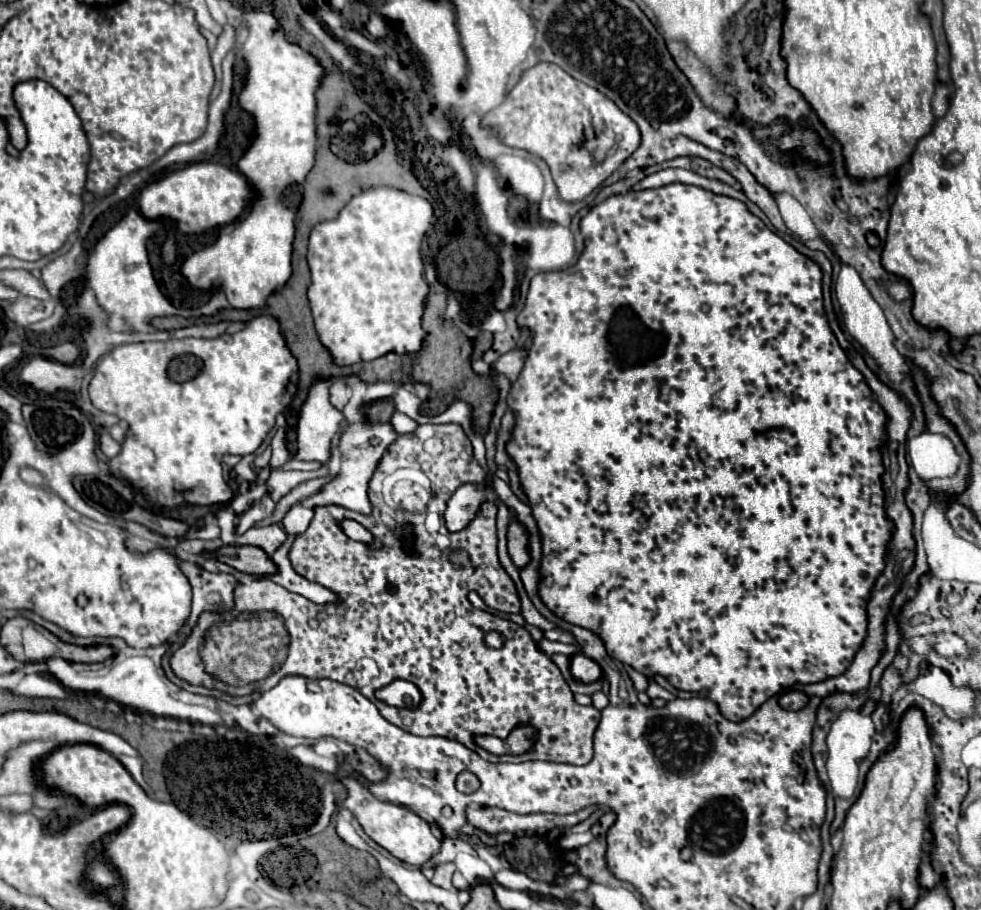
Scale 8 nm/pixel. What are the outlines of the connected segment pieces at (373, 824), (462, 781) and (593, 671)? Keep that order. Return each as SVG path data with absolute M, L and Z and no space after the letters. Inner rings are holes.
M342 777L342 783L348 791L348 797L344 801L346 809L350 809L354 813L354 817L364 827L366 835L372 837L386 851L390 851L396 859L410 863L410 865L422 865L440 849L440 841L432 835L430 825L424 819L420 819L416 813L412 813L410 809L406 809L402 805L396 805L396 803L390 803L384 799L376 799L362 783L358 783L352 777Z
M464 771L464 773L460 773L458 779L456 779L456 787L458 787L458 791L462 791L462 793L472 793L472 791L476 791L476 789L480 787L480 781L478 781L478 777L476 777L474 773Z
M574 655L572 663L570 663L570 671L582 683L590 683L590 681L602 679L600 665L594 659L586 657L586 655Z

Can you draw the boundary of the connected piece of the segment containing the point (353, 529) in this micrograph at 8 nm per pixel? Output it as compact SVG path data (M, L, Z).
M342 521L342 529L344 529L344 533L350 537L350 539L354 539L354 541L360 541L360 543L370 543L374 537L372 537L372 533L368 531L368 529L364 529L360 523L356 523L356 521Z

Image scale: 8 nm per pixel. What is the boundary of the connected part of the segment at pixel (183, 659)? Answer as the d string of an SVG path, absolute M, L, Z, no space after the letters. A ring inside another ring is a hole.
M198 639L194 643L184 643L174 655L172 655L172 669L178 677L186 679L194 685L206 685L206 687L220 687L224 689L222 681L216 681L214 675L206 671L204 659L200 655L200 649L204 647L204 639Z

